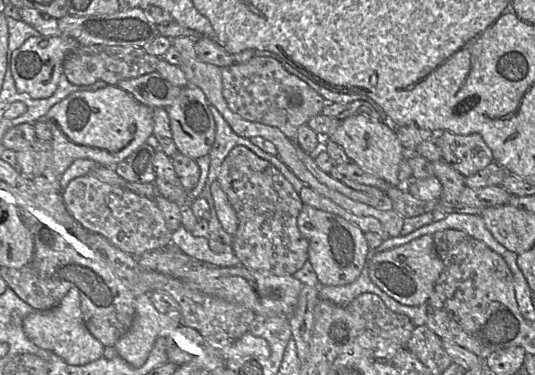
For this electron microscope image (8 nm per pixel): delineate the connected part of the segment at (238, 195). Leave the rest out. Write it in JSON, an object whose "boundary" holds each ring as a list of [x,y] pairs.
{"boundary":[[[243,145],[230,150],[216,179],[238,218],[232,250],[242,265],[276,276],[293,275],[308,260],[309,241],[300,233],[297,217],[303,208],[299,194],[268,161]]]}

